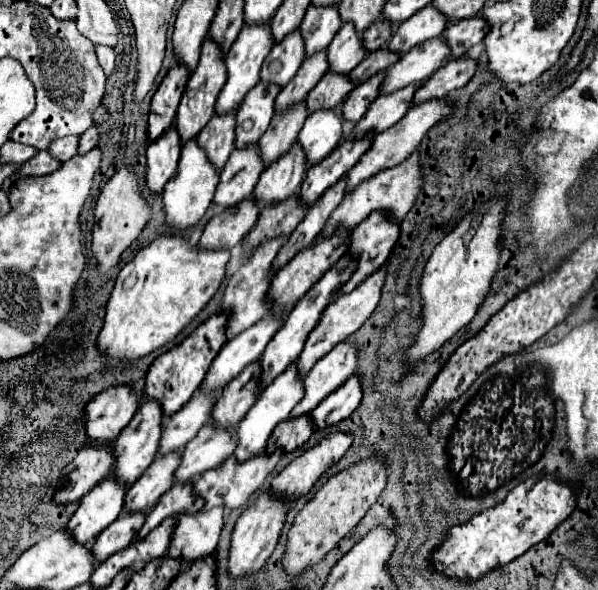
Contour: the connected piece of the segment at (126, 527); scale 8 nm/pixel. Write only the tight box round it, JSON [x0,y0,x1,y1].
[90,517,146,563]

